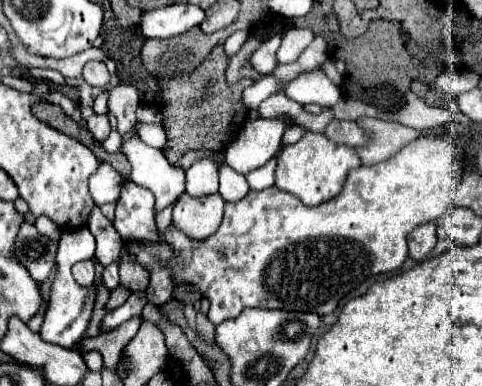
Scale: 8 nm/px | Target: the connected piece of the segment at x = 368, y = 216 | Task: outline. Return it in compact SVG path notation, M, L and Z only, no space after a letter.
M416 138L390 160L374 166L360 166L348 172L338 198L312 208L302 206L298 198L278 190L276 186L260 192L250 190L242 200L226 202L222 226L214 232L214 236L204 240L188 238L176 226L170 226L166 234L158 234L154 222L154 196L150 190L126 180L116 202L116 222L112 224L124 242L166 242L172 246L174 258L168 262L168 266L172 268L174 284L196 286L202 296L210 300L208 320L212 324L234 318L244 308L278 308L314 312L322 316L334 312L338 302L366 278L398 270L404 264L408 256L406 236L418 224L432 222L448 212L444 208L450 206L450 202L444 202L444 192L448 192L454 182L460 182L462 166L464 164L456 160L456 146L452 138Z

